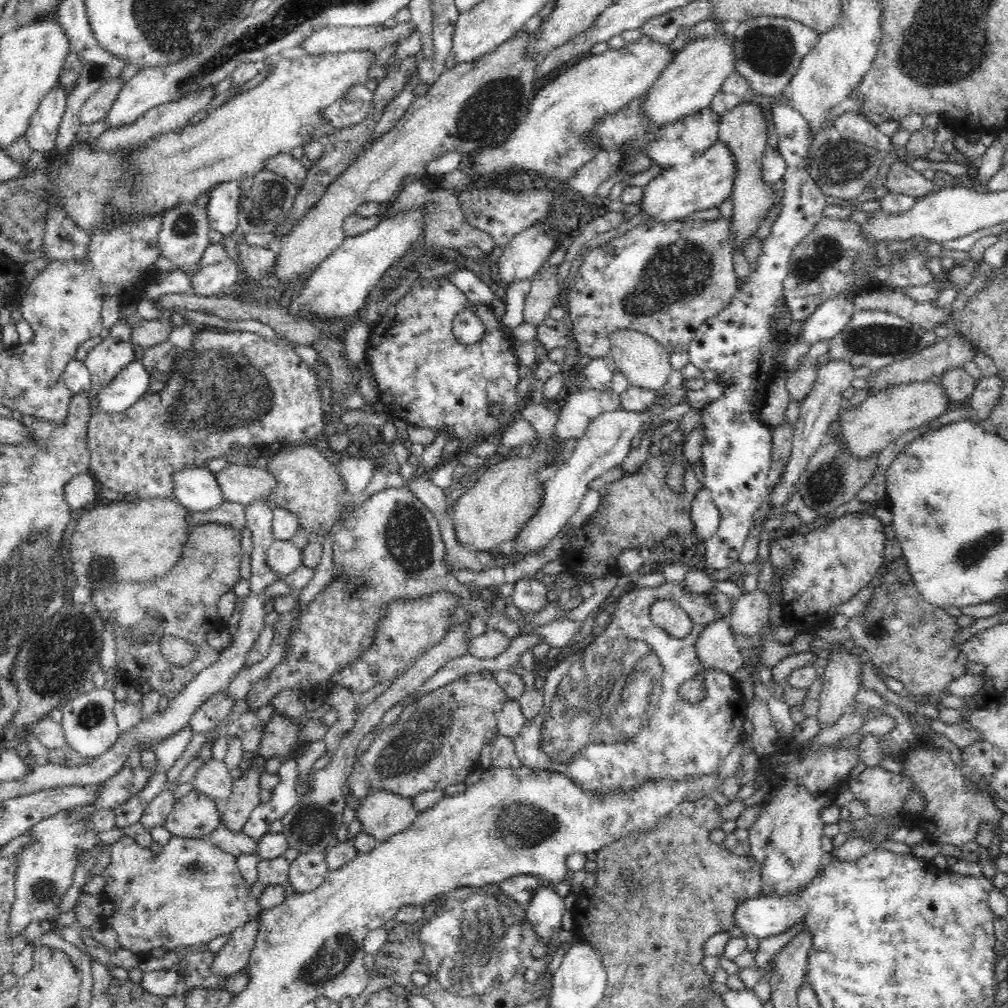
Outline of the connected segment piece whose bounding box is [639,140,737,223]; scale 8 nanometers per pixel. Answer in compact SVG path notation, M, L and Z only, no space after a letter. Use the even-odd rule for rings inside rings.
M718 140L690 164L663 168L661 174L643 186L643 196L639 202L641 214L646 214L646 221L667 223L686 218L696 210L718 208L724 200L731 200L736 169L735 156Z

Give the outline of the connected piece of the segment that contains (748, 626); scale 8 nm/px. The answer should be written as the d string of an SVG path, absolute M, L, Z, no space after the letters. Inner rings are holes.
M756 589L744 594L733 603L731 613L726 617L730 621L733 635L741 641L742 636L754 636L768 620L770 597Z

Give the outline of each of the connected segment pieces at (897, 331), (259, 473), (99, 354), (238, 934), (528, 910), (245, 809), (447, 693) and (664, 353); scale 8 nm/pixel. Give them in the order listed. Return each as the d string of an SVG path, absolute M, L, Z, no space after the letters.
M860 310L854 312L850 322L844 326L844 330L838 332L830 340L828 351L830 356L828 360L845 360L853 368L868 366L871 371L876 372L881 368L894 364L894 362L911 357L941 340L943 339L937 338L932 330L928 331L920 326L911 324L891 313Z
M233 465L222 472L214 473L218 487L222 489L224 500L243 504L245 507L256 500L267 498L276 488L276 477L267 467Z
M120 317L110 335L94 346L83 362L91 374L90 396L94 396L100 389L105 389L114 376L134 360L134 353L132 328Z
M257 918L231 932L226 944L215 954L209 966L210 972L216 976L231 977L244 970L256 944L256 935Z
M540 886L532 895L525 907L525 916L536 931L540 945L553 941L552 932L562 929L560 923L564 911L564 899L553 886Z
M257 754L251 756L252 766L234 780L232 795L221 804L221 825L232 832L243 830L252 812L261 804L260 776L266 761Z
M491 671L465 674L450 684L416 698L404 708L394 724L380 732L380 736L375 736L360 758L355 758L352 774L348 778L348 788L352 796L362 799L372 794L372 791L386 790L405 798L413 798L420 792L438 789L444 791L448 786L464 783L471 771L481 768L482 748L499 734L499 712L509 699L505 690L491 675Z
M632 329L620 330L611 335L610 354L616 368L626 376L629 384L643 390L660 391L665 388L670 373L674 370L669 359L671 354L666 347L654 338Z

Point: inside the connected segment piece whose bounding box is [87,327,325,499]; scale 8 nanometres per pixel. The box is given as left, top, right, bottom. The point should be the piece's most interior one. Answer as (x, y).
(238, 389)

